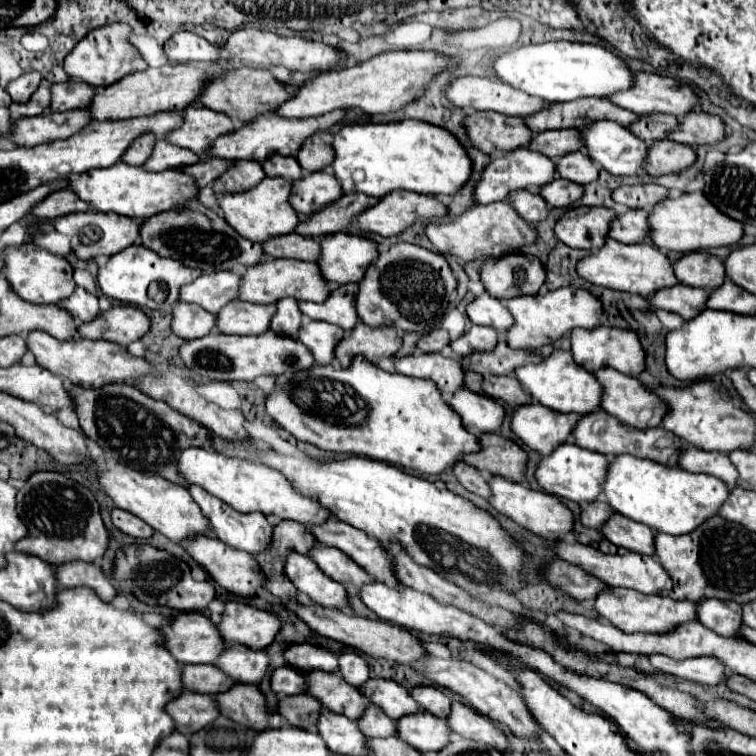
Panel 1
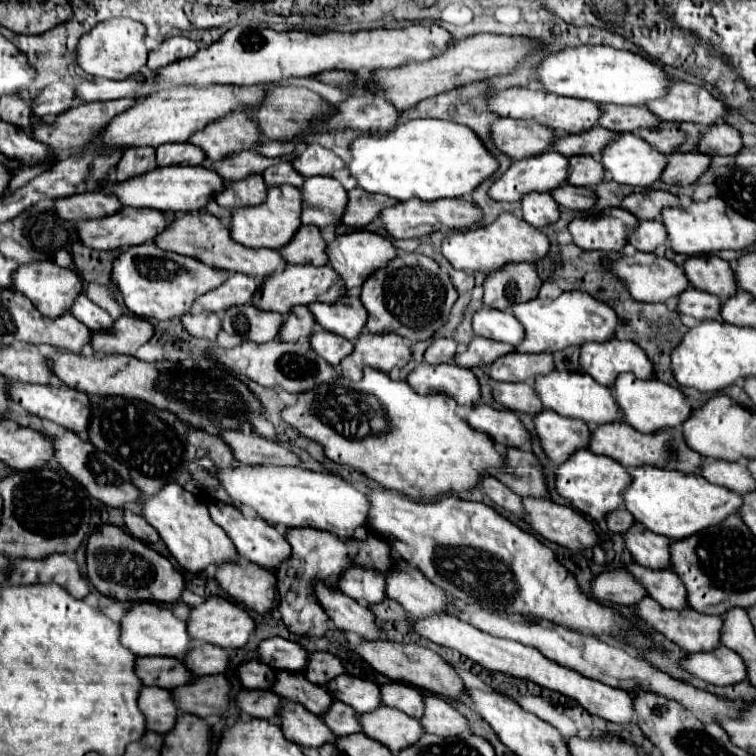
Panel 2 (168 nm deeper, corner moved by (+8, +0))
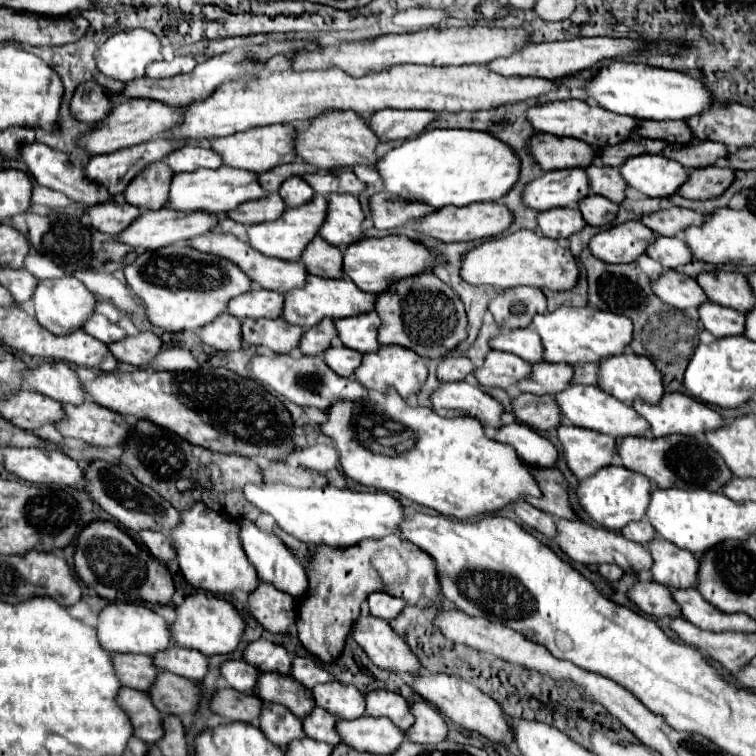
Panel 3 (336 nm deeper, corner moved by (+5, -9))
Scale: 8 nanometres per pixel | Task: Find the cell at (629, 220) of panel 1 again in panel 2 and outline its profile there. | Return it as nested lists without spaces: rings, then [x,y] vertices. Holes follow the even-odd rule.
[[[641,221],[637,229],[629,235],[629,243],[639,251],[655,251],[657,245],[667,243],[667,233],[661,221]]]

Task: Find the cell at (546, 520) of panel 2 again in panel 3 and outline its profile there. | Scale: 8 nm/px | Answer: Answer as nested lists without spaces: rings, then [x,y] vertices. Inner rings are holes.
[[[558,520],[556,528],[558,528],[558,536],[556,536],[558,546],[576,562],[582,562],[582,564],[616,564],[624,572],[630,572],[630,570],[642,572],[642,570],[648,570],[648,566],[652,566],[652,556],[648,554],[646,546],[626,540],[620,532],[610,532],[606,528],[594,528],[590,524],[578,522],[578,520],[574,520],[574,522]]]

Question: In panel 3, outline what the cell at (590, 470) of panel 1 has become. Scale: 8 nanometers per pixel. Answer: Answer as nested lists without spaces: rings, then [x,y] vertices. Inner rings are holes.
[[[606,466],[598,474],[586,480],[580,480],[580,486],[578,486],[578,498],[584,510],[600,526],[614,532],[620,532],[628,522],[636,522],[646,516],[650,492],[652,492],[652,482],[636,472],[626,470],[624,466]]]

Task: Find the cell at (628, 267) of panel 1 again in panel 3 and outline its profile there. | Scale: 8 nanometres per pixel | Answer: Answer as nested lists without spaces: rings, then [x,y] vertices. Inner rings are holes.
[[[668,270],[658,280],[654,280],[652,290],[660,296],[662,302],[680,310],[698,308],[708,300],[696,278],[690,278],[676,270]]]

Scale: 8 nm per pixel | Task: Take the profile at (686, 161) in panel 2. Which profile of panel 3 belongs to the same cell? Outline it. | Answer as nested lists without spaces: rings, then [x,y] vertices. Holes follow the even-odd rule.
[[[708,166],[692,170],[692,178],[680,190],[688,200],[708,200],[722,196],[736,178],[736,170],[728,166]]]

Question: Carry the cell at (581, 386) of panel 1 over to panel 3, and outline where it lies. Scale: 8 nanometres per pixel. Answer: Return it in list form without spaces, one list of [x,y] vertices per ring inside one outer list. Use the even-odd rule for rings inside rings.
[[[568,386],[564,392],[556,394],[556,402],[562,410],[562,418],[566,418],[568,422],[572,422],[574,426],[580,428],[592,428],[596,432],[614,436],[614,438],[626,438],[626,436],[648,436],[648,422],[644,422],[644,418],[640,418],[640,414],[636,414],[636,410],[624,402],[620,402],[618,398],[610,396],[608,392],[596,388],[596,386]]]

